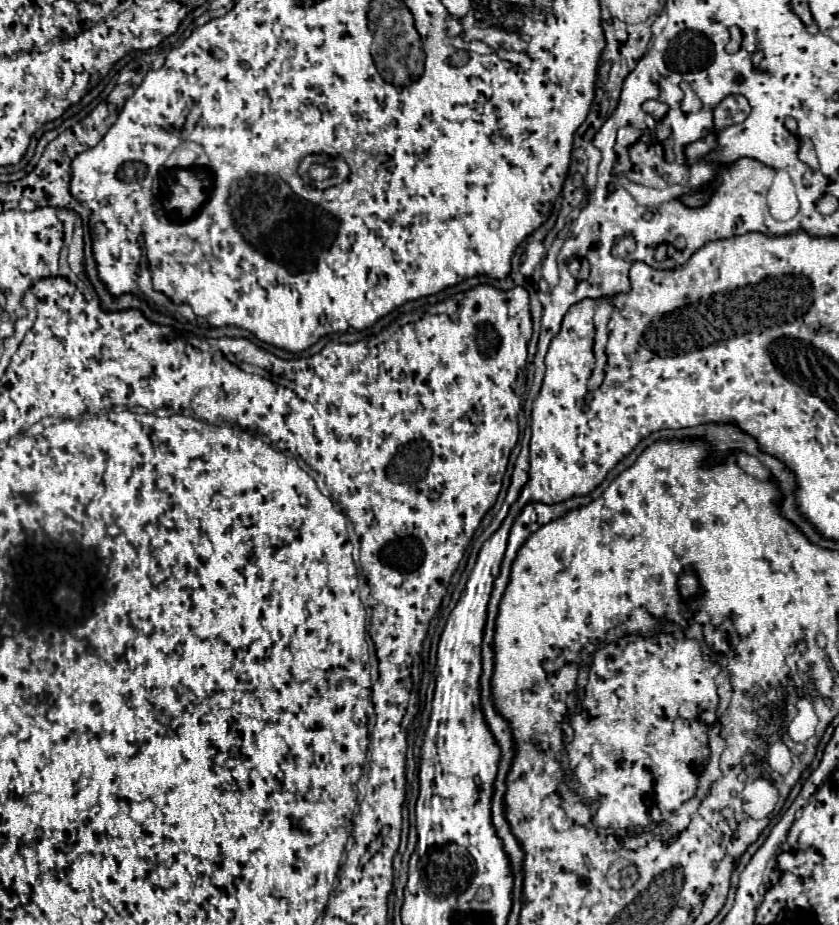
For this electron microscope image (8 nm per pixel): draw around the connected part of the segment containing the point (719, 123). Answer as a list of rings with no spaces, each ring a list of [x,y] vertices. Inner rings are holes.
[[[730,95],[714,109],[714,129],[722,131],[730,125],[742,123],[750,115],[750,105],[744,95]]]

